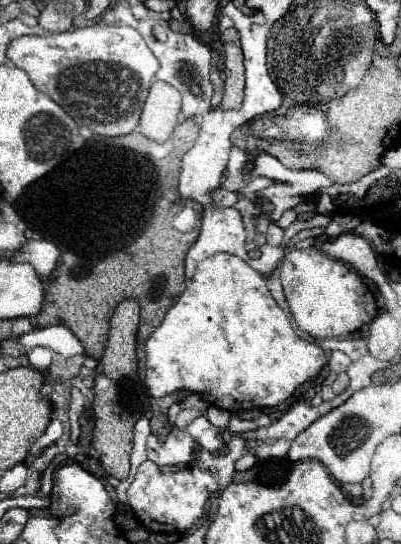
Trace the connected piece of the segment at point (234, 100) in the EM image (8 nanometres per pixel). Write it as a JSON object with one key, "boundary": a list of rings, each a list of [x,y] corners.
{"boundary":[[[228,28],[220,36],[224,44],[224,110],[238,110],[244,100],[244,64],[242,64],[242,50],[238,40],[238,30]]]}

